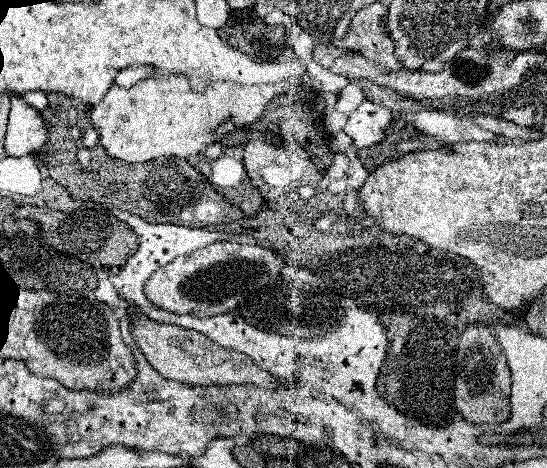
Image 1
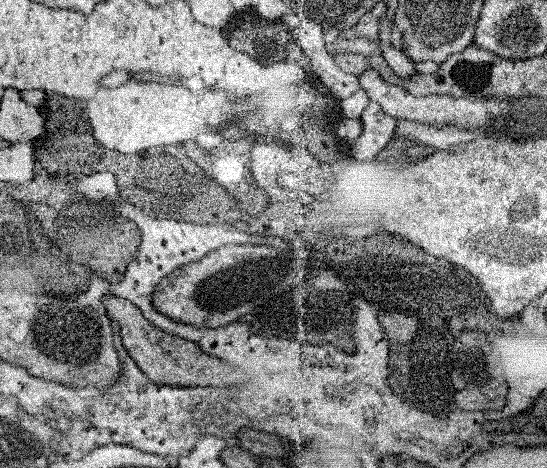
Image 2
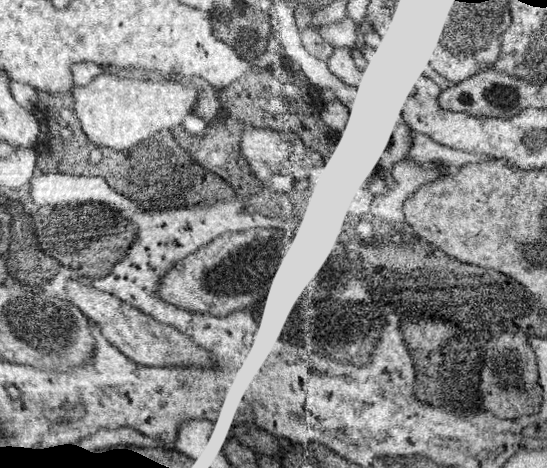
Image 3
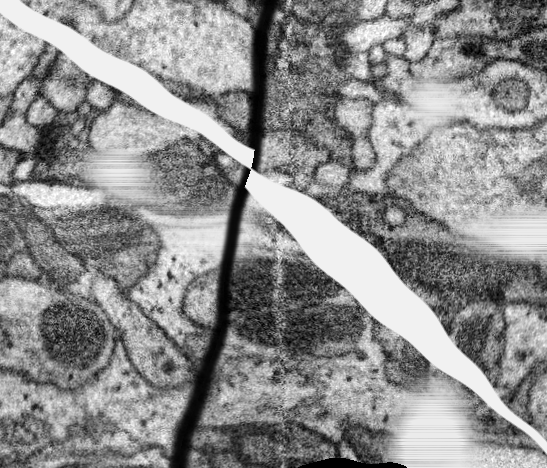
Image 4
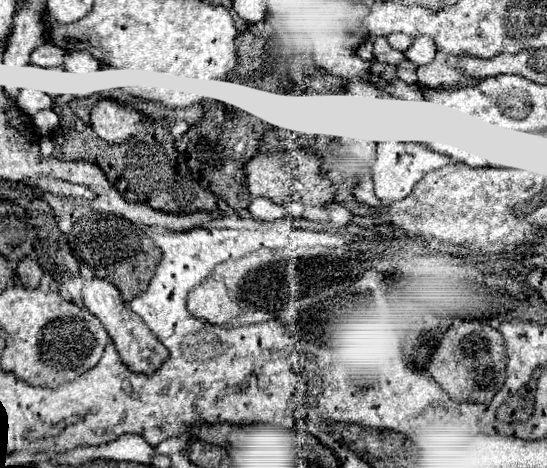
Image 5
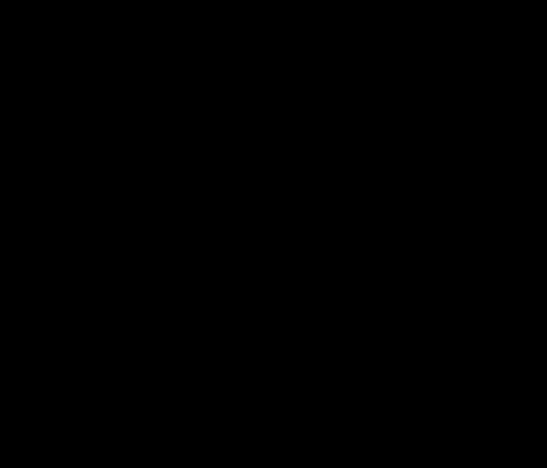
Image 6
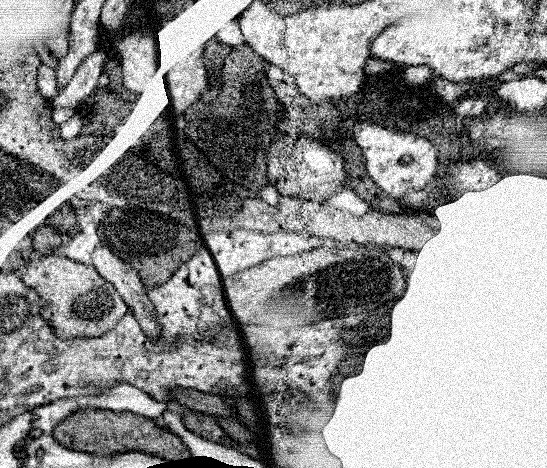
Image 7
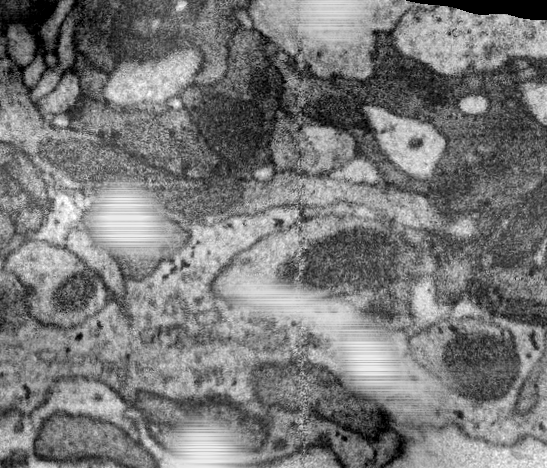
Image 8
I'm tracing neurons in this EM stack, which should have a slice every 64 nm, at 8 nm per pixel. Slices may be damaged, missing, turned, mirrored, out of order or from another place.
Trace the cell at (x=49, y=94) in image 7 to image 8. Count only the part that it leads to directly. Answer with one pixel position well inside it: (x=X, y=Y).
(x=32, y=74)

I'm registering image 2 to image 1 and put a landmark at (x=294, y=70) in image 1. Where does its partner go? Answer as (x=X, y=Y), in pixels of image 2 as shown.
(x=303, y=67)

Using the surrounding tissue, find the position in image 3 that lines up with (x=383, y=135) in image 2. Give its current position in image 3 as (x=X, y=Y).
(x=406, y=146)

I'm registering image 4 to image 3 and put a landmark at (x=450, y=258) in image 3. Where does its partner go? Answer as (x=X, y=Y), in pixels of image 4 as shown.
(x=429, y=226)

